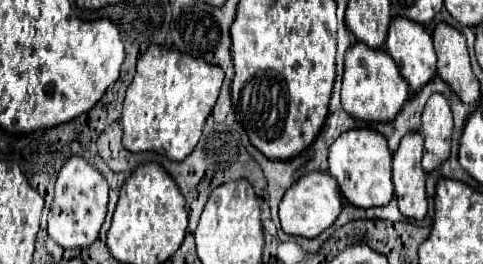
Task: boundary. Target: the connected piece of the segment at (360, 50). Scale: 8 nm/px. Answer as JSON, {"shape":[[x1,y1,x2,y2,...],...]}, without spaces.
{"shape":[[356,42,352,48,346,50,344,56,344,80,342,80,342,108,358,120,376,120,376,122,390,122,402,110,404,102,408,100,408,86,402,78,398,66,386,50,370,48,362,42]]}

